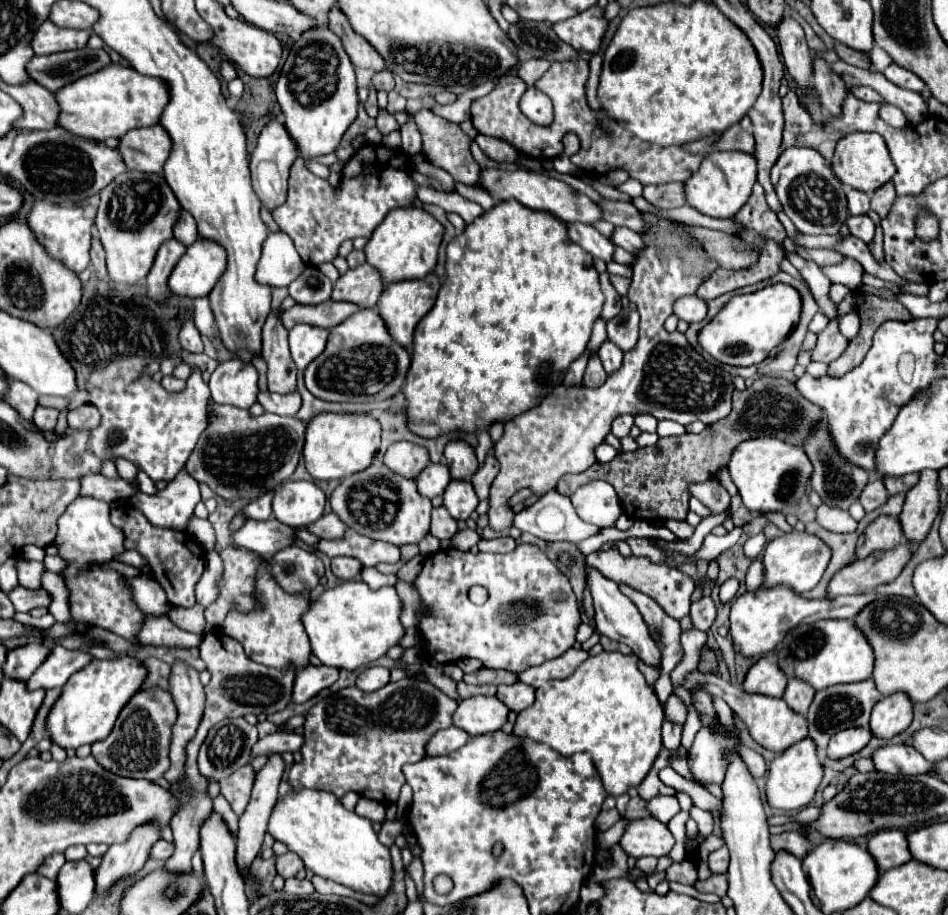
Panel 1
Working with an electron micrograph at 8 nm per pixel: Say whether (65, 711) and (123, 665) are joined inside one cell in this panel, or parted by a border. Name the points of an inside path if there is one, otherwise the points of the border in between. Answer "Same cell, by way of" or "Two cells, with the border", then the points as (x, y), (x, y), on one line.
Same cell, by way of (99, 690)

